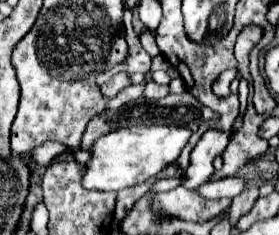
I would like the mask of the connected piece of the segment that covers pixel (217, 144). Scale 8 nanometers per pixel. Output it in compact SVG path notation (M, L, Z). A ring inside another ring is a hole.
M208 130L200 138L196 148L192 150L190 166L186 168L186 172L182 176L182 186L188 186L190 190L194 190L200 184L204 184L214 174L214 166L212 166L214 156L218 154L218 150L226 148L228 140L230 140L230 134Z

